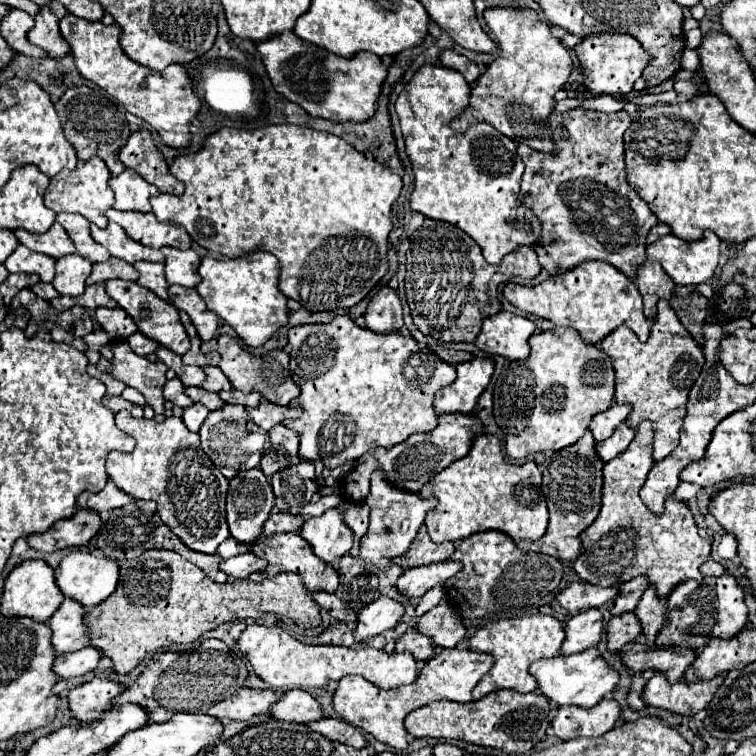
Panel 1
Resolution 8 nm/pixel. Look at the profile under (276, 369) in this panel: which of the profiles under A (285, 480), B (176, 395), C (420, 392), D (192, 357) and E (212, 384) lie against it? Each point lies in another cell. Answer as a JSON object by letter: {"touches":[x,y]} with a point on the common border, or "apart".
{"A":"apart","B":"apart","C":{"touches":[291,376]},"D":{"touches":[201,349]},"E":{"touches":[225,376]}}

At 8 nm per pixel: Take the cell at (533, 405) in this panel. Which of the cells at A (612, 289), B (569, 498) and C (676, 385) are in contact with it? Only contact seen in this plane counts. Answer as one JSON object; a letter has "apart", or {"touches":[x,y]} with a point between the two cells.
{"A":{"touches":[577,332]},"B":{"touches":[569,445]},"C":{"touches":[614,371]}}

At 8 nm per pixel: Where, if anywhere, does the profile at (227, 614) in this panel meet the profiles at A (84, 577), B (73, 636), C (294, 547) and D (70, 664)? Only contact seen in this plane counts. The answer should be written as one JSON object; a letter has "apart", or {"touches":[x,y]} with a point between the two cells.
{"A":{"touches":[111,593]},"B":{"touches":[87,625]},"C":{"touches":[298,575]},"D":{"touches":[96,648]}}

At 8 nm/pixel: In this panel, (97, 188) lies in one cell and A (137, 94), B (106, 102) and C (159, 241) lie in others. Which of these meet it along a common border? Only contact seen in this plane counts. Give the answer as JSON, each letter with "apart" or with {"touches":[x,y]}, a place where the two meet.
{"A":"apart","B":{"touches":[101,160]},"C":{"touches":[105,213]}}

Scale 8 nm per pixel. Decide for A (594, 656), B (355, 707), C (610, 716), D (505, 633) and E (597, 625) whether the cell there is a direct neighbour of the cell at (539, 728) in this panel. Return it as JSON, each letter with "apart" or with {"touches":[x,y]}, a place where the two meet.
{"A":{"touches":[546,698]},"B":{"touches":[428,704]},"C":{"touches":[551,717]},"D":{"touches":[505,688]},"E":"apart"}

